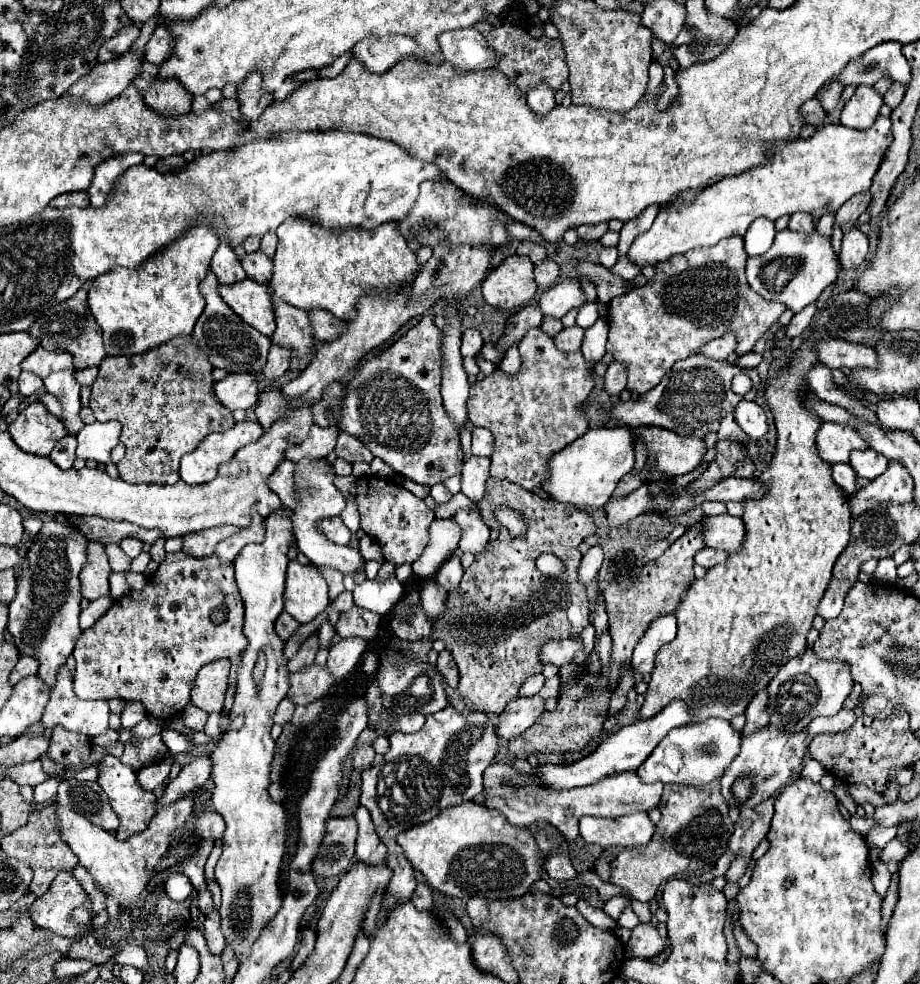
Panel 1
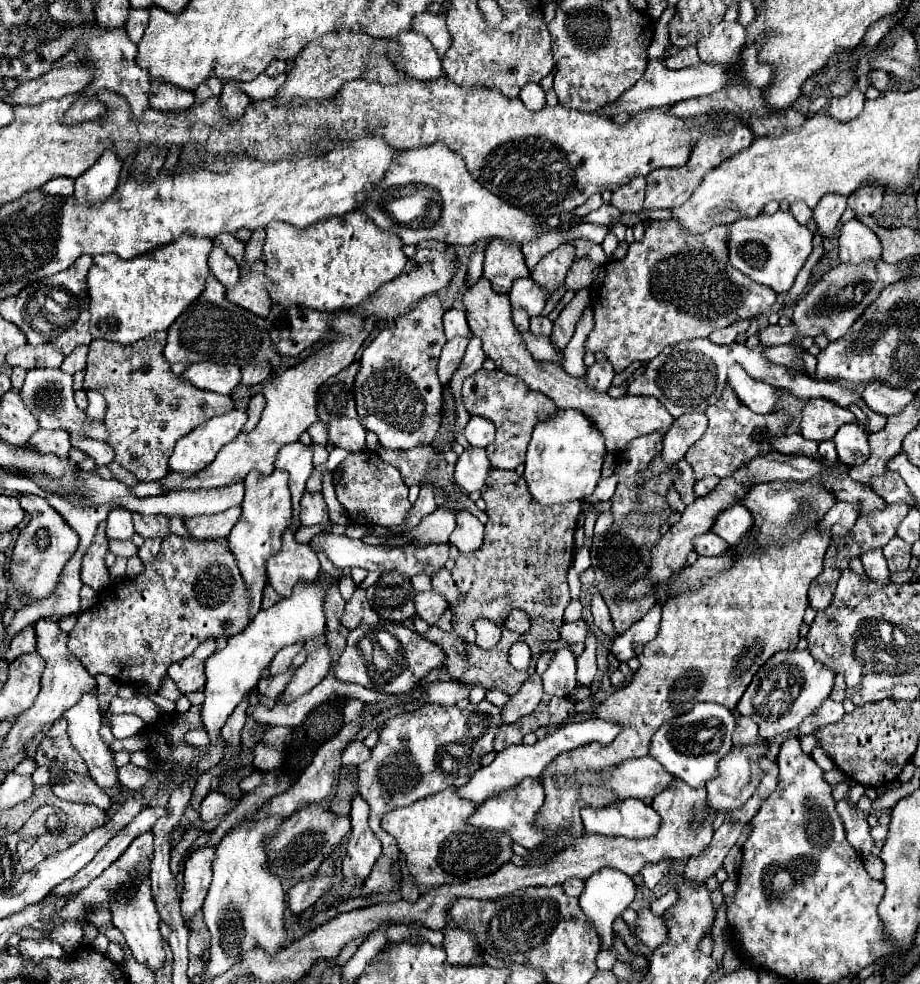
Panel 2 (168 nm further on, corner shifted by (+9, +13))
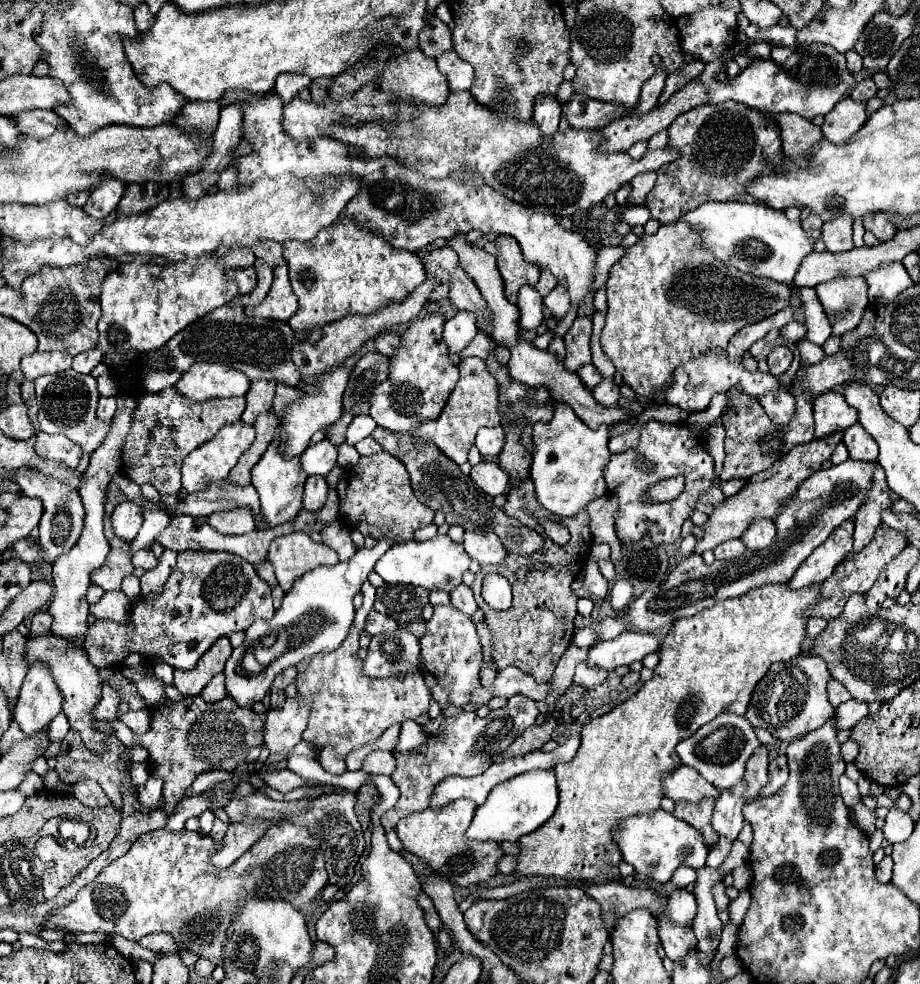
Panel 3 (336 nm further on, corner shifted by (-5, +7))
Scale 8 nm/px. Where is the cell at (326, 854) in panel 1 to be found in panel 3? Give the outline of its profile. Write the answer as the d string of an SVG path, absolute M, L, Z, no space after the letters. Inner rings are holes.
M281 822L273 824L259 842L253 844L241 858L237 858L227 868L215 868L209 860L215 852L223 848L223 840L215 842L211 836L189 832L189 830L151 830L137 838L131 850L117 860L113 860L101 874L81 888L73 902L65 908L55 910L53 916L45 922L45 928L65 928L67 932L103 932L103 934L121 934L127 940L139 940L153 932L167 932L175 938L175 942L183 942L183 948L191 950L199 958L209 958L215 964L223 964L223 948L227 942L227 926L237 916L239 900L243 892L251 892L259 898L287 900L295 908L303 908L307 902L315 900L315 896L327 884L327 870L323 850L315 848L313 838L307 834L303 826Z

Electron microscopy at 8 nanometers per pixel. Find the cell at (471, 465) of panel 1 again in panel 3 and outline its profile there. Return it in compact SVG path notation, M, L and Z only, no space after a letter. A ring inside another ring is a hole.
M481 462L473 466L471 478L479 488L483 488L483 492L487 492L493 498L509 490L509 476L495 462Z

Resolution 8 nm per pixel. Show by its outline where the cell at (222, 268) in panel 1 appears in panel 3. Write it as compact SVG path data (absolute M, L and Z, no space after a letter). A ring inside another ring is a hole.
M255 266L243 268L243 270L231 270L231 272L227 272L227 278L237 282L239 294L247 294L247 292L251 292L251 290L255 288L255 284L257 284L257 270L255 270Z

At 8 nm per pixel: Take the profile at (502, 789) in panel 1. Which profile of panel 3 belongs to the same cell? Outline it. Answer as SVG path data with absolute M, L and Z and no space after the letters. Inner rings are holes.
M679 766L663 780L663 792L667 798L679 802L701 802L703 798L717 800L721 794L721 788L715 788L711 782L703 780L699 772L695 772L691 766Z

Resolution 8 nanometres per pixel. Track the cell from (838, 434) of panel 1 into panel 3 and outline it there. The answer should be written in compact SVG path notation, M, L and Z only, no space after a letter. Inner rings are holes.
M825 392L813 400L815 416L815 436L823 438L837 430L847 430L847 426L857 422L857 412L849 406L839 392Z

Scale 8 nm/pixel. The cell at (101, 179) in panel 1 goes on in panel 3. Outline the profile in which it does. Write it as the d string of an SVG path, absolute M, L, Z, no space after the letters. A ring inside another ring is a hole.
M103 178L97 188L91 190L91 196L83 210L87 210L89 216L105 220L119 204L121 196L125 192L125 184L117 178Z

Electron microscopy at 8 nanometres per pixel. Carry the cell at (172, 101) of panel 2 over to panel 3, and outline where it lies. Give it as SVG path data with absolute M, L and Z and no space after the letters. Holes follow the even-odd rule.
M187 102L183 110L173 120L173 126L199 134L203 138L213 136L219 122L219 104L217 102Z

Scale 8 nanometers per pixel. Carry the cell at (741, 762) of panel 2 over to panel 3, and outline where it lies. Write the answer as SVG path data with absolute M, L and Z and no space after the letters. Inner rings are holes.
M743 782L737 784L735 788L721 792L715 810L713 810L713 828L719 836L729 838L731 842L737 840L745 820L743 820L743 806L747 802L743 800Z

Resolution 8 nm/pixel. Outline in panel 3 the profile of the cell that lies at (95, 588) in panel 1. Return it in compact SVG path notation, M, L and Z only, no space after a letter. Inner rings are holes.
M107 508L107 514L105 514L105 536L111 542L111 552L109 552L105 564L91 574L93 584L101 586L105 592L107 590L121 590L123 578L133 572L131 554L129 554L131 542L115 536L111 522L109 522L109 516L111 516L111 508Z

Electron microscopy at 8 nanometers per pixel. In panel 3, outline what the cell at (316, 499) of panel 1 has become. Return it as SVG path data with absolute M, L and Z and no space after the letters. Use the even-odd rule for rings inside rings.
M435 536L427 542L411 540L407 544L395 544L377 560L373 570L387 584L411 584L427 590L453 592L461 584L463 574L469 570L469 562L471 558L463 550L463 544L453 542L449 536Z

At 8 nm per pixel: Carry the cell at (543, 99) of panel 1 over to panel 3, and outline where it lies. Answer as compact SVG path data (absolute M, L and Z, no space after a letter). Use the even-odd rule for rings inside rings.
M543 96L539 104L535 104L533 122L539 126L543 136L553 136L559 130L561 120L561 106L555 96Z

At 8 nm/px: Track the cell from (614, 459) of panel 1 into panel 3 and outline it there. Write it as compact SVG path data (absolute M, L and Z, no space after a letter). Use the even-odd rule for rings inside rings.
M555 402L553 404L553 418L549 422L539 422L533 426L533 468L531 480L535 484L537 500L543 508L559 518L575 516L583 510L591 500L607 494L607 484L603 480L603 468L611 456L609 448L609 432L605 426L597 430L587 428L569 404Z

